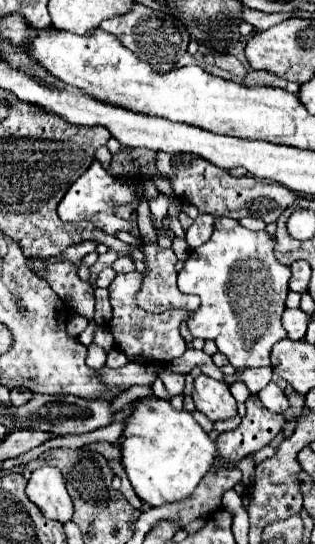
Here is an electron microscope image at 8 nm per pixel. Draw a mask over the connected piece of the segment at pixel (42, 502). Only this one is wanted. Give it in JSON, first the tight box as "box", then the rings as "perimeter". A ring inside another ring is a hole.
{"box":[27,465,73,523],"perimeter":[[[43,465],[31,473],[31,479],[27,481],[27,497],[49,519],[65,523],[73,515],[73,503],[65,489],[63,475],[51,465]]]}

